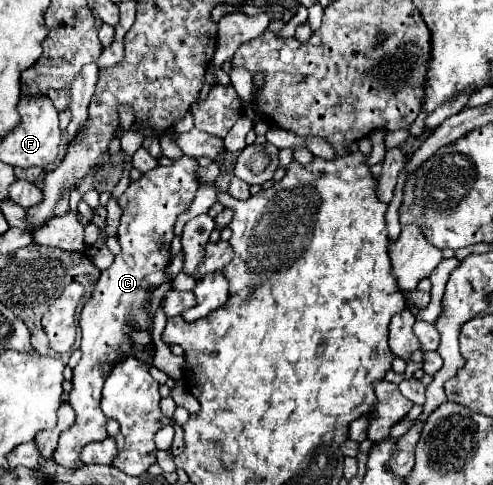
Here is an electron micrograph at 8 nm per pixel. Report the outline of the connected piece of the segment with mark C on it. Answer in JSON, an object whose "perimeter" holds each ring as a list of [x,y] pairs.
{"perimeter":[[[183,156],[179,160],[175,160],[171,166],[157,166],[153,170],[149,170],[147,174],[143,174],[141,180],[137,182],[131,182],[129,188],[125,190],[125,194],[119,200],[121,208],[123,208],[123,216],[121,216],[121,224],[119,224],[119,242],[121,242],[121,252],[115,256],[115,262],[101,272],[99,280],[95,282],[93,286],[93,294],[91,298],[85,302],[83,306],[83,312],[81,312],[81,320],[79,320],[79,326],[81,326],[81,332],[83,332],[83,338],[81,338],[80,350],[83,352],[79,364],[73,368],[73,390],[69,392],[69,406],[75,410],[75,424],[65,430],[61,436],[59,436],[59,444],[53,452],[53,460],[65,468],[81,468],[83,462],[81,462],[81,450],[85,444],[89,442],[99,442],[99,440],[105,440],[109,434],[105,430],[105,414],[101,412],[101,388],[103,388],[103,382],[105,378],[109,376],[111,368],[115,366],[115,362],[119,362],[123,356],[131,354],[133,350],[133,340],[131,340],[131,334],[133,332],[139,332],[139,330],[151,330],[151,314],[149,314],[149,306],[151,306],[151,292],[165,284],[165,282],[171,282],[173,278],[165,274],[165,268],[169,266],[171,262],[171,240],[173,240],[173,228],[175,228],[175,220],[181,212],[185,212],[191,202],[193,202],[193,196],[195,196],[195,190],[199,186],[197,182],[197,176],[195,176],[195,170],[197,170],[197,160],[191,158],[191,156]]]}

